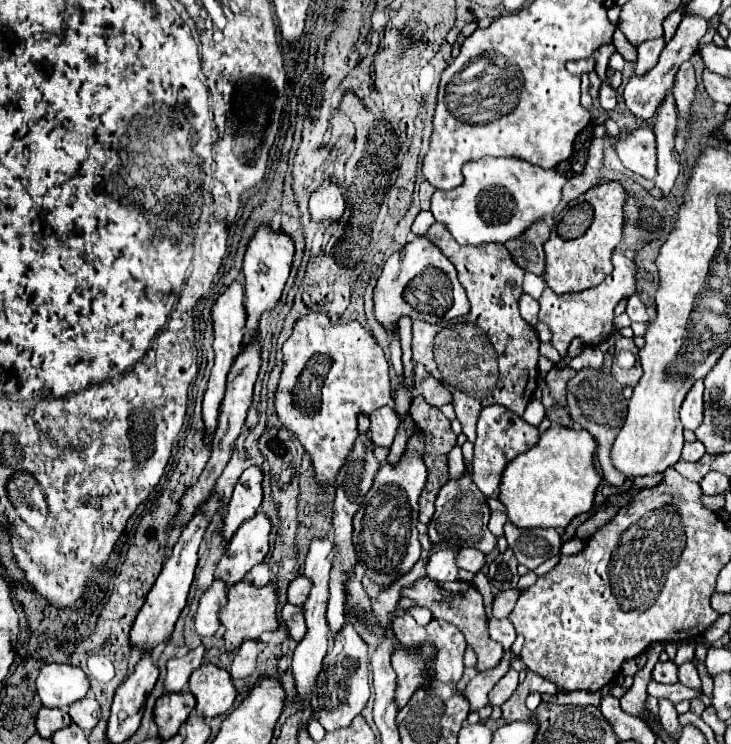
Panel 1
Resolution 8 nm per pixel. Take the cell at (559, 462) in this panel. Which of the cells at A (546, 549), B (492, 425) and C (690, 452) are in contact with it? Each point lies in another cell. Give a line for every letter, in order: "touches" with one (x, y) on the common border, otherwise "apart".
A: touches (530, 528)
B: touches (510, 462)
C: apart

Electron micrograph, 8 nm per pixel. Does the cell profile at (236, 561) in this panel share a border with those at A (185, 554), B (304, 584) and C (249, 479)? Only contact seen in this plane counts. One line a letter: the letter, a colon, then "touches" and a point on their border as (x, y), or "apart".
A: apart
B: apart
C: touches (240, 524)

